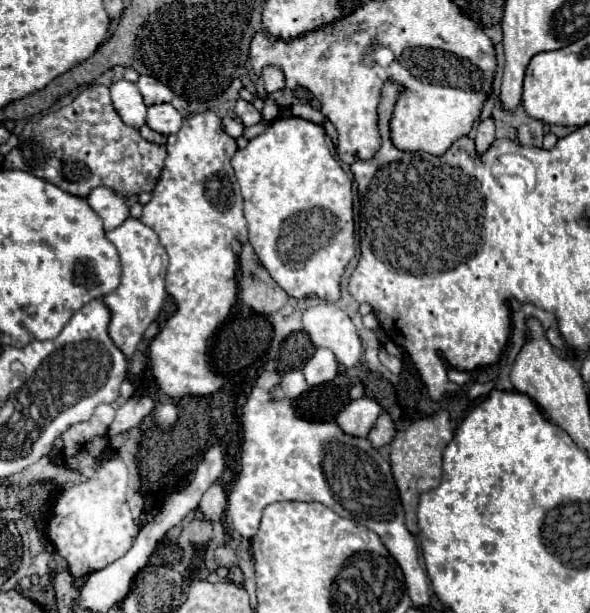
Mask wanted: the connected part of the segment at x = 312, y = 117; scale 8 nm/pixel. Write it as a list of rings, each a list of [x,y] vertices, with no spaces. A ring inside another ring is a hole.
[[[299,103],[291,108],[292,114],[297,117],[323,125],[325,117],[320,110],[313,108],[309,103]]]

